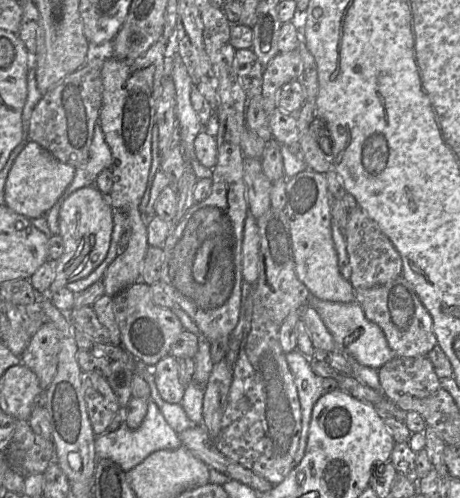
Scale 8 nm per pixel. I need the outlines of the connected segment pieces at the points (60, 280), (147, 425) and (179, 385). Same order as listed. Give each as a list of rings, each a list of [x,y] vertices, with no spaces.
[[[85,186],[74,191],[63,202],[58,216],[59,235],[62,237],[64,244],[64,252],[61,257],[55,261],[55,277],[46,292],[38,292],[39,294],[47,294],[51,299],[51,295],[61,287],[66,286],[69,282],[88,276],[101,262],[105,259],[111,240],[113,229],[113,208],[111,207],[107,197],[103,195],[96,187]]]
[[[152,399],[148,400],[147,413],[138,428],[131,429],[126,422],[123,422],[116,430],[96,436],[94,441],[97,457],[112,459],[125,472],[134,468],[155,451],[163,449],[174,450],[181,445],[182,442],[178,433],[167,423],[157,404]]]
[[[169,354],[159,360],[152,369],[161,397],[169,403],[181,403],[186,386],[180,380],[177,359]]]

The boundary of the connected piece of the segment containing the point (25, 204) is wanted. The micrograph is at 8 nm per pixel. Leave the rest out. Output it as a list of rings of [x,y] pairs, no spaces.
[[[28,140],[8,173],[5,205],[28,219],[45,216],[72,182],[75,171],[73,166],[57,160],[38,143]]]

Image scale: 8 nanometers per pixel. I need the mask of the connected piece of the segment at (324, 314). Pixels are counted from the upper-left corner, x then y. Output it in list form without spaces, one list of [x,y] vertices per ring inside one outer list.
[[[310,296],[307,304],[312,306],[320,315],[336,343],[337,350],[342,351],[349,358],[377,370],[396,357],[389,347],[382,329],[366,318],[363,309],[357,302],[332,302]]]

